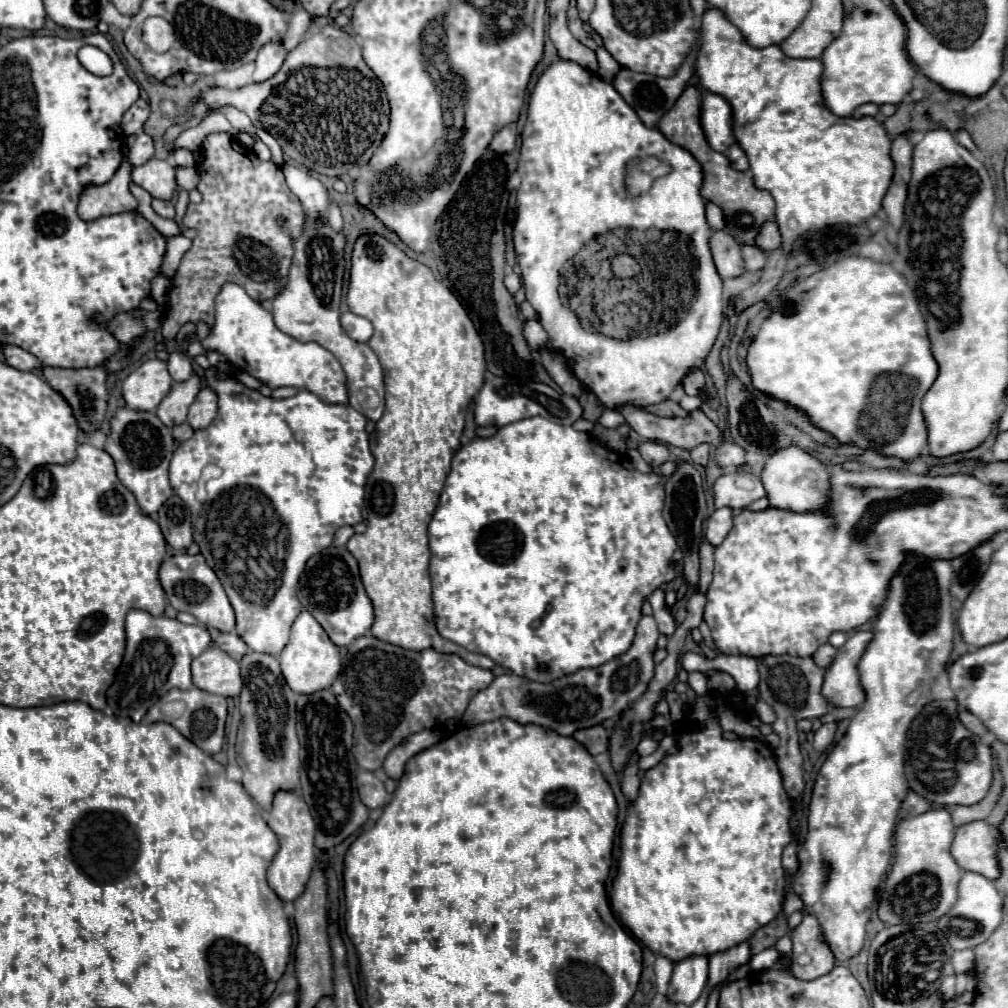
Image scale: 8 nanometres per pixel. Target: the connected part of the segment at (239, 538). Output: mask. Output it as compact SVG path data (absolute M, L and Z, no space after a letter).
M206 369L204 371L204 381L210 389L214 389L216 397L218 397L218 415L216 419L210 423L210 427L206 427L204 431L194 431L194 435L180 443L172 455L170 461L170 485L174 487L174 491L178 493L178 497L182 497L184 501L192 501L196 497L196 483L200 479L200 473L206 465L214 463L218 467L222 467L222 477L208 481L208 501L202 503L202 509L198 513L198 519L194 523L194 541L200 547L200 553L204 555L206 563L214 569L214 573L218 575L230 605L236 613L236 633L238 637L242 637L242 641L246 641L246 645L254 651L264 651L264 653L272 653L278 655L282 651L282 647L288 643L288 635L290 635L290 627L294 623L294 619L298 617L298 613L302 611L302 603L296 597L296 583L298 577L302 573L302 569L306 567L306 561L314 555L320 553L322 549L330 547L334 533L342 527L342 525L358 525L362 523L362 501L364 501L364 485L366 485L366 477L372 471L374 465L374 457L368 449L368 433L366 433L366 417L362 413L358 413L356 409L352 409L350 405L332 405L332 403L324 403L318 395L310 393L310 391L298 391L294 397L290 399L272 399L272 397L264 397L260 391L246 387L244 383L240 383L238 379L224 375L220 377L218 371Z

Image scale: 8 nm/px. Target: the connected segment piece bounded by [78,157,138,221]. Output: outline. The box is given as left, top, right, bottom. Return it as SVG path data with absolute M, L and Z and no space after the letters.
M124 157L122 165L114 173L114 177L100 187L88 187L78 205L78 215L84 221L96 221L104 215L116 215L126 211L136 211L136 199L130 193L130 173L132 165Z

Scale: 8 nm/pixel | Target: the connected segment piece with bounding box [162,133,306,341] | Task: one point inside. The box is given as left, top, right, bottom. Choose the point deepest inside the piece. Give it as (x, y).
(239, 239)

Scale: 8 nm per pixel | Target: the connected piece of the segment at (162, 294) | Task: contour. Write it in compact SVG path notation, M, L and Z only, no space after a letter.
M158 275L152 279L152 299L158 303L158 309L164 311L166 307L166 293L168 293L168 287L170 287L170 281L164 277L164 275Z

